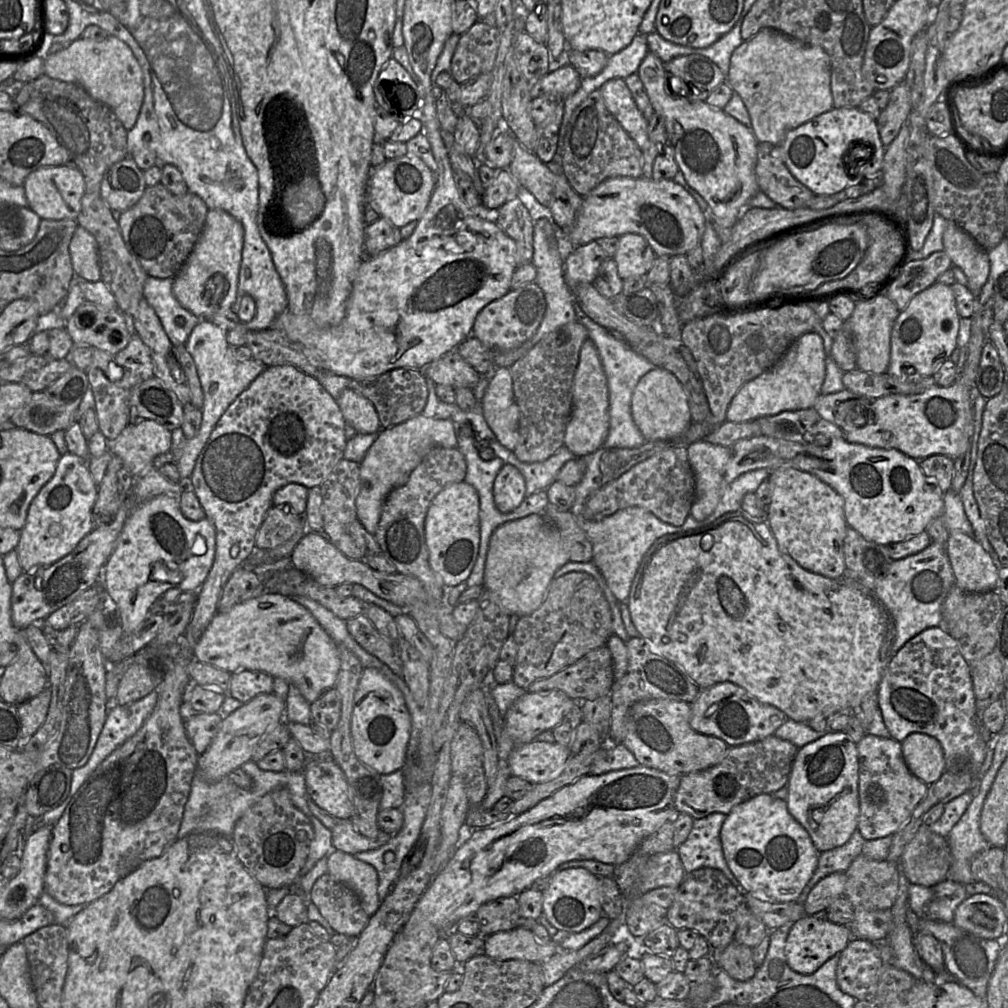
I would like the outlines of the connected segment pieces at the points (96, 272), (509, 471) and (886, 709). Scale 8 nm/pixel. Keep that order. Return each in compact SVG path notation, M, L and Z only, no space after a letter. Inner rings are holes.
M80 225L71 238L69 252L76 277L90 282L101 280L97 241Z
M504 464L493 486L494 502L502 513L515 510L526 497L524 476L511 464Z
M933 627L909 640L888 663L878 687L878 704L891 738L903 742L913 733L932 736L942 746L945 772L979 776L994 736L982 725L970 666L949 633Z

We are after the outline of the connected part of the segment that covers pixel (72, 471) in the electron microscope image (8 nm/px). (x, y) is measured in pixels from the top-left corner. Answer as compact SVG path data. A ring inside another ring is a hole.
M70 452L59 458L55 474L31 501L26 523L20 531L16 551L24 572L34 572L59 561L92 531L97 491L87 461Z

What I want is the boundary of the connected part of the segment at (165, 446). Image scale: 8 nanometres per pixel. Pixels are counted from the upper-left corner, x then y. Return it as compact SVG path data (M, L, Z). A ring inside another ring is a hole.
M154 420L129 424L113 441L107 441L112 455L118 456L134 478L143 476L160 455L171 449L172 434Z

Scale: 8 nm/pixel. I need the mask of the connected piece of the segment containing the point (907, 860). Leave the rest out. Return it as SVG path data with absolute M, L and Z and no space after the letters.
M921 825L905 846L900 869L913 884L932 887L946 879L951 866L947 839Z

